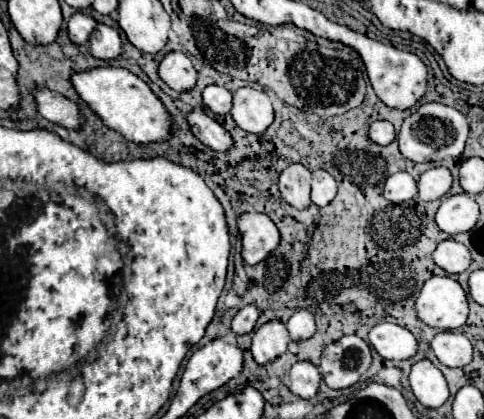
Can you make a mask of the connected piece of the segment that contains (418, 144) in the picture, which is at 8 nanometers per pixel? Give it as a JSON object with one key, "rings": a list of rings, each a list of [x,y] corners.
{"rings":[[[436,102],[422,104],[412,116],[404,120],[398,134],[400,152],[412,162],[440,162],[444,158],[458,158],[464,152],[466,138],[468,138],[466,118],[456,108]]]}

